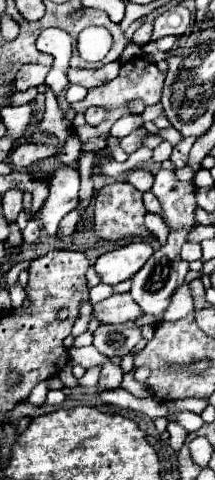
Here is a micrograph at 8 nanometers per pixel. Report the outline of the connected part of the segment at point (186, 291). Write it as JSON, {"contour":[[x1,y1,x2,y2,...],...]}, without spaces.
{"contour":[[183,284,171,298,171,306,163,314,165,321,177,321,193,312,193,298,189,284]]}

